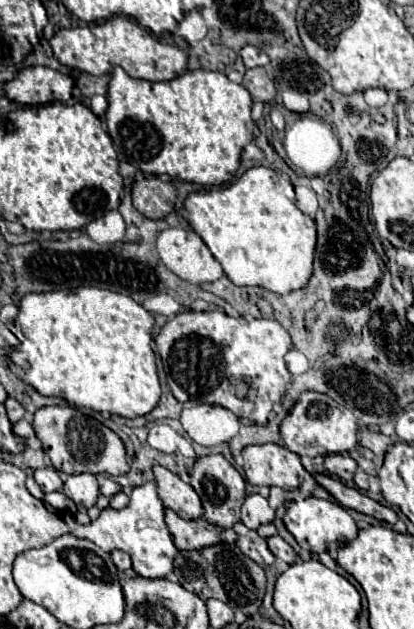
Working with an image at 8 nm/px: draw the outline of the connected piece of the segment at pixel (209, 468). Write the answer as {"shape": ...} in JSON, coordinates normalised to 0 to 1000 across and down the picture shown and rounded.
{"shape":[[[500,723],[471,733],[461,749],[461,774],[490,800],[490,822],[529,838],[563,838],[577,828],[577,809],[592,793],[592,765],[577,749],[539,723]]]}

